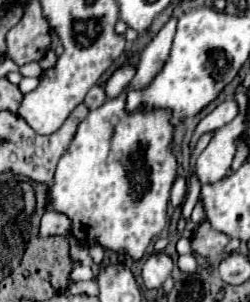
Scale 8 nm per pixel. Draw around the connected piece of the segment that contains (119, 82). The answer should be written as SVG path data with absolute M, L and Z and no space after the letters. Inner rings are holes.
M123 65L121 69L117 69L117 71L111 75L111 79L107 81L107 87L105 87L107 95L109 95L109 97L117 97L119 91L123 91L125 85L133 79L133 75L135 75L135 65Z

